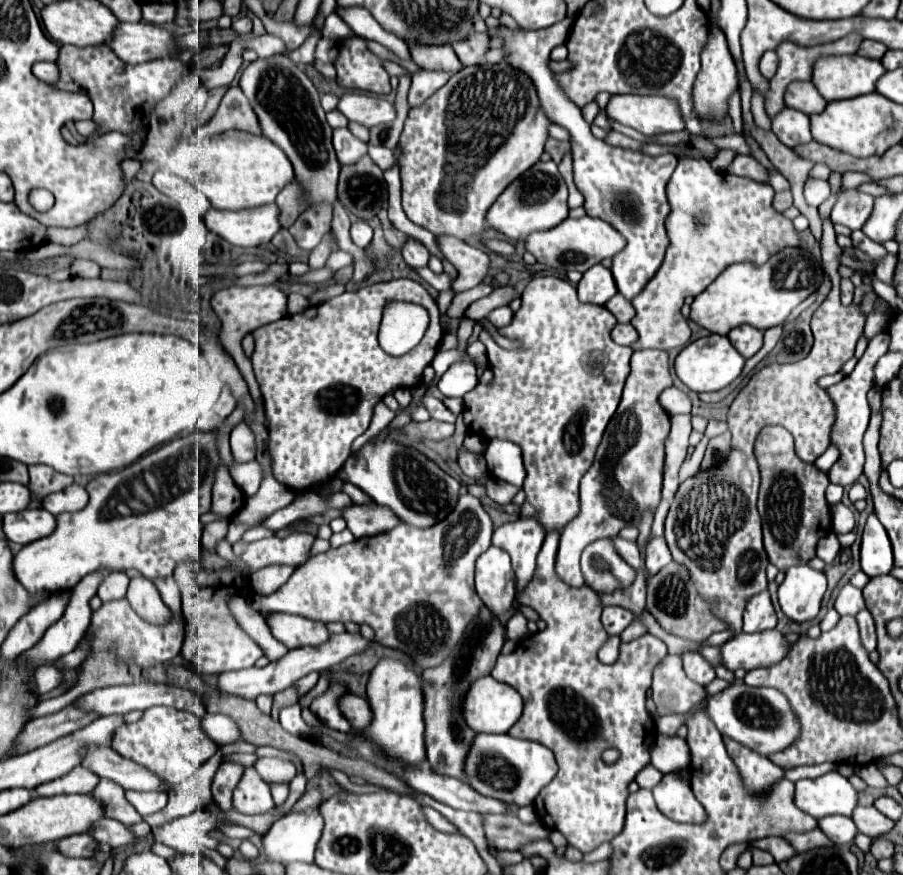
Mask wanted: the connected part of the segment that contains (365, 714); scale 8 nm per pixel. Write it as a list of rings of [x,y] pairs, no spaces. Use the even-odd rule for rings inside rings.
[[[347,694],[341,698],[341,712],[345,714],[345,718],[353,724],[353,730],[367,730],[369,722],[371,722],[371,706],[367,702],[367,698],[363,696],[355,696],[355,694]]]

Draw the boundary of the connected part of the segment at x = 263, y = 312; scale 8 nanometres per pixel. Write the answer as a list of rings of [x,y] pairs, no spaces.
[[[275,284],[249,286],[249,288],[225,288],[225,290],[219,290],[211,298],[211,306],[217,312],[217,316],[221,318],[221,334],[219,334],[221,344],[231,354],[231,358],[235,360],[235,364],[241,370],[243,378],[247,380],[251,397],[260,402],[263,407],[263,401],[261,399],[259,401],[261,392],[255,378],[252,363],[242,349],[241,340],[243,340],[245,334],[249,334],[249,332],[253,332],[253,330],[257,330],[257,328],[261,328],[265,324],[271,324],[275,320],[285,318],[289,314],[287,312],[287,294],[279,286],[275,286]]]

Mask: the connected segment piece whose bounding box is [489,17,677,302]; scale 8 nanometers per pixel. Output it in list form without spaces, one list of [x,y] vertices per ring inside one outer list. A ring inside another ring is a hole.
[[[566,17],[543,30],[521,30],[521,28],[507,28],[501,24],[497,28],[489,28],[489,36],[497,36],[503,40],[503,54],[505,54],[503,60],[509,66],[525,72],[533,80],[545,116],[551,122],[563,126],[571,134],[573,174],[575,174],[575,186],[585,196],[583,208],[587,210],[589,216],[609,222],[627,240],[625,248],[613,256],[611,272],[617,290],[631,302],[645,288],[645,284],[657,274],[657,270],[663,264],[665,252],[669,248],[665,220],[671,212],[671,206],[667,202],[665,186],[677,166],[677,156],[675,154],[647,156],[627,148],[611,146],[603,140],[597,140],[591,134],[591,126],[585,122],[581,108],[577,104],[571,104],[569,96],[565,96],[561,84],[555,80],[555,72],[549,68],[551,50],[559,44],[565,44],[573,22],[572,18]]]

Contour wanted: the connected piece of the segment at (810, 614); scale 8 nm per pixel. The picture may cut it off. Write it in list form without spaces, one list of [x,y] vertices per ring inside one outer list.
[[[807,564],[791,566],[779,586],[779,604],[783,614],[795,622],[813,620],[819,614],[825,590],[827,578],[823,572],[813,570]]]

